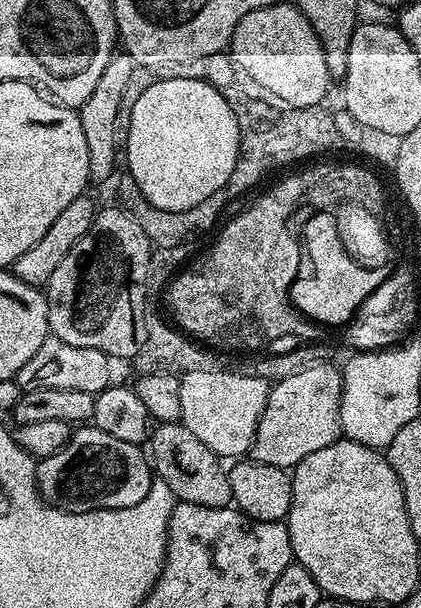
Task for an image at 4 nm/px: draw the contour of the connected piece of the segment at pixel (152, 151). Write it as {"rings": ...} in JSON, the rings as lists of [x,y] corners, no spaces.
{"rings":[[[192,79],[163,80],[151,85],[138,97],[128,121],[126,150],[127,146],[127,173],[134,178],[143,196],[150,204],[154,204],[154,208],[166,209],[167,212],[194,208],[222,189],[230,179],[241,152],[238,120],[230,104],[211,84]]]}

